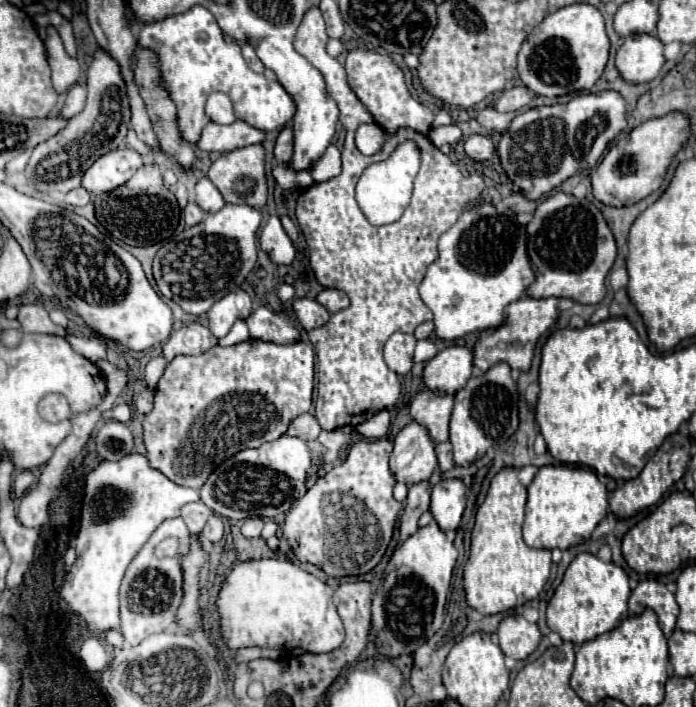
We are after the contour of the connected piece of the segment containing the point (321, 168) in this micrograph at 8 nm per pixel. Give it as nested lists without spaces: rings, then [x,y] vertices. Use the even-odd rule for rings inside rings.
[[[328,145],[328,149],[324,151],[324,155],[314,161],[314,165],[308,169],[314,181],[328,181],[332,177],[336,177],[342,171],[342,163],[340,163],[340,151],[336,149],[336,145]]]

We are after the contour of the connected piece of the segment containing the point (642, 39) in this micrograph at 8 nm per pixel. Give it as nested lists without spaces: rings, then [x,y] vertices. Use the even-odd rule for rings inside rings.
[[[654,35],[626,37],[616,51],[616,69],[626,83],[648,83],[664,65],[662,43]]]

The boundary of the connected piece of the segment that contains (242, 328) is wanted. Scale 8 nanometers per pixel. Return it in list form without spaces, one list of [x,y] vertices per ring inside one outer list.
[[[238,319],[238,321],[232,325],[230,333],[218,341],[218,345],[224,345],[224,347],[226,347],[226,345],[236,345],[236,343],[246,341],[246,339],[250,339],[248,325],[246,325],[246,321],[244,321],[244,319]]]

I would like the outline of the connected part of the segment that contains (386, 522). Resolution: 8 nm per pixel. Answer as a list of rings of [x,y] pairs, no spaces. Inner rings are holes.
[[[362,439],[362,441],[354,443],[350,447],[346,461],[340,463],[338,467],[330,469],[324,477],[320,477],[314,483],[314,487],[310,487],[306,491],[306,495],[292,505],[290,513],[286,515],[286,519],[282,523],[282,535],[286,537],[290,549],[302,563],[308,561],[332,577],[364,575],[380,563],[380,559],[390,543],[394,521],[404,507],[402,503],[398,503],[392,497],[392,489],[394,489],[396,481],[388,469],[390,453],[392,453],[392,443],[388,439],[376,439],[376,441]]]

